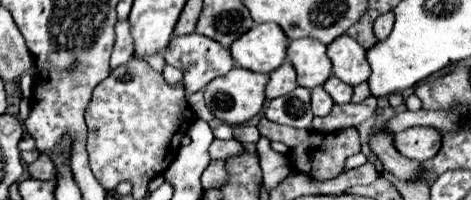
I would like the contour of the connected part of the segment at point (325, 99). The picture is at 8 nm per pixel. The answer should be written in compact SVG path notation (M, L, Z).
M322 87L312 89L312 111L314 111L314 115L318 115L318 117L328 115L330 109L332 109L332 105L334 105L332 97Z

